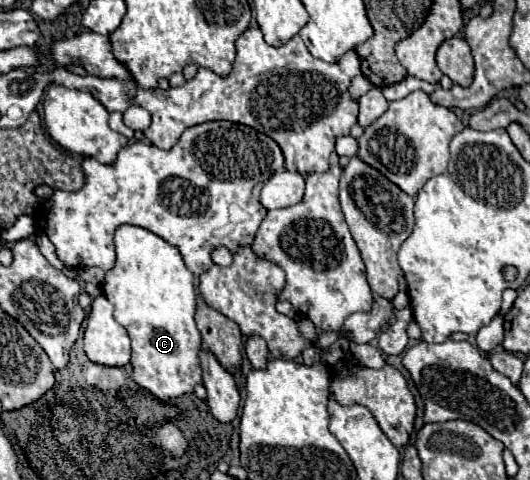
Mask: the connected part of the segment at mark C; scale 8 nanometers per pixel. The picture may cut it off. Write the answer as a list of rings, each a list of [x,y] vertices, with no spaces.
[[[129,224],[119,226],[115,232],[115,248],[117,248],[117,262],[105,274],[103,294],[115,306],[115,320],[127,330],[131,338],[133,380],[161,400],[193,392],[195,386],[203,384],[203,372],[199,364],[201,334],[195,324],[195,310],[197,310],[195,276],[187,270],[179,250],[173,244],[165,242],[163,238],[145,228]]]

